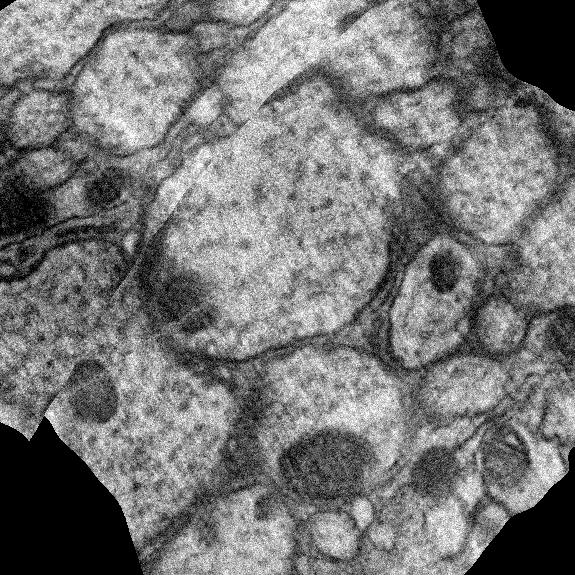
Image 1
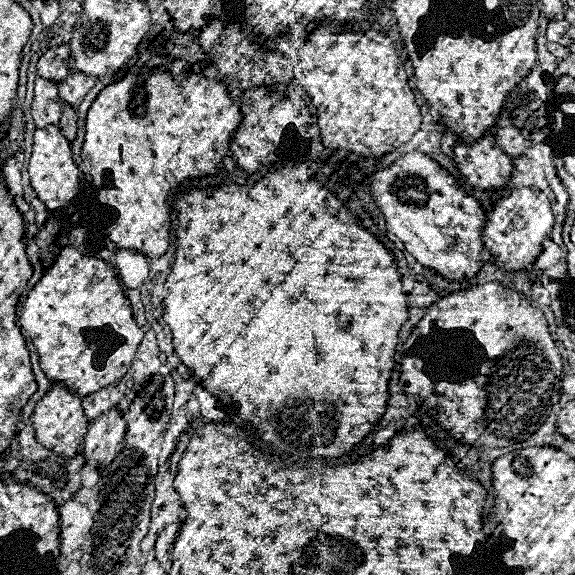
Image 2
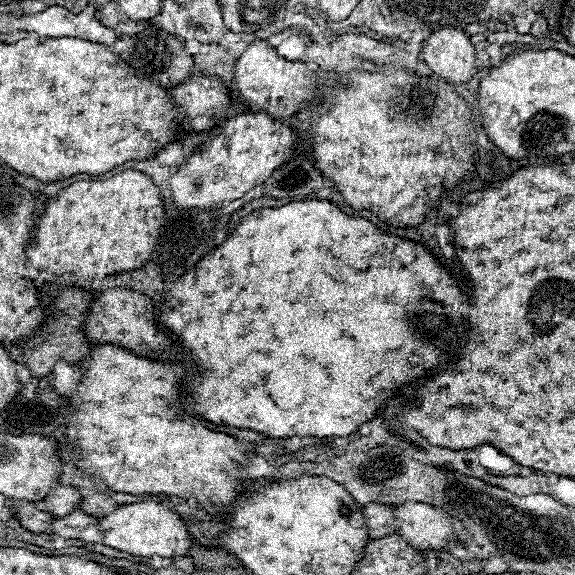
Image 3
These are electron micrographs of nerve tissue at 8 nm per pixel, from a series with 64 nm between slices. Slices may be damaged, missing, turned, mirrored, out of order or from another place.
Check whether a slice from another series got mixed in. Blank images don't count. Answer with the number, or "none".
none

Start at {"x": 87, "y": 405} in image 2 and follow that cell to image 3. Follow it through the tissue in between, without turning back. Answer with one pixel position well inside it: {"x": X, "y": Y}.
{"x": 382, "y": 521}

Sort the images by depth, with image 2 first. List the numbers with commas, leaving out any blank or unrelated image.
2, 1, 3

